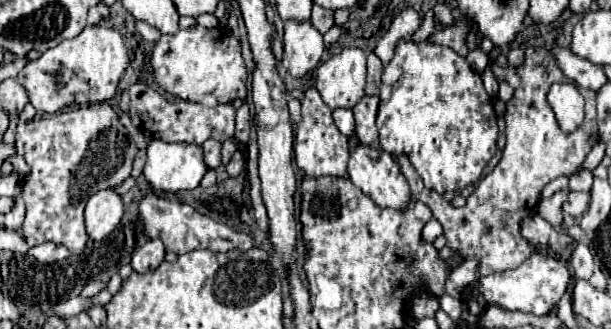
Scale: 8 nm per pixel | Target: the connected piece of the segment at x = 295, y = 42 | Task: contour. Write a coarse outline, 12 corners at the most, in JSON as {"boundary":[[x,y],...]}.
{"boundary":[[310,22],[284,24],[288,72],[302,78],[322,54],[322,34]]}

